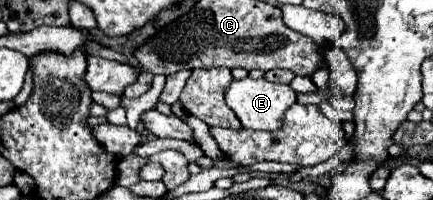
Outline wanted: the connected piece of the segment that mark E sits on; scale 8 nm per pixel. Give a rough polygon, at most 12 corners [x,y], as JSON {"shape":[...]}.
{"shape":[[232,81],[226,105],[242,127],[274,131],[296,103],[290,85]]}

